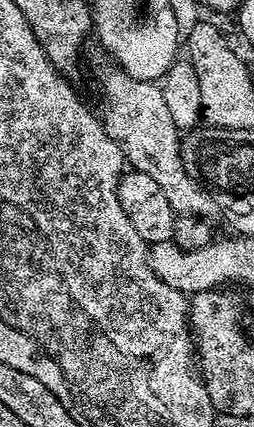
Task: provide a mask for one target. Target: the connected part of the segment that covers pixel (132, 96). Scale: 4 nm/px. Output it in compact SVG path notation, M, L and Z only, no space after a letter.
M110 66L101 80L101 96L105 101L99 109L99 117L105 125L105 133L116 144L121 145L128 167L135 172L148 174L163 190L167 202L171 202L174 213L182 216L213 218L219 209L215 198L183 166L181 157L182 133L171 118L163 98L161 84L151 81L139 81L118 66Z

